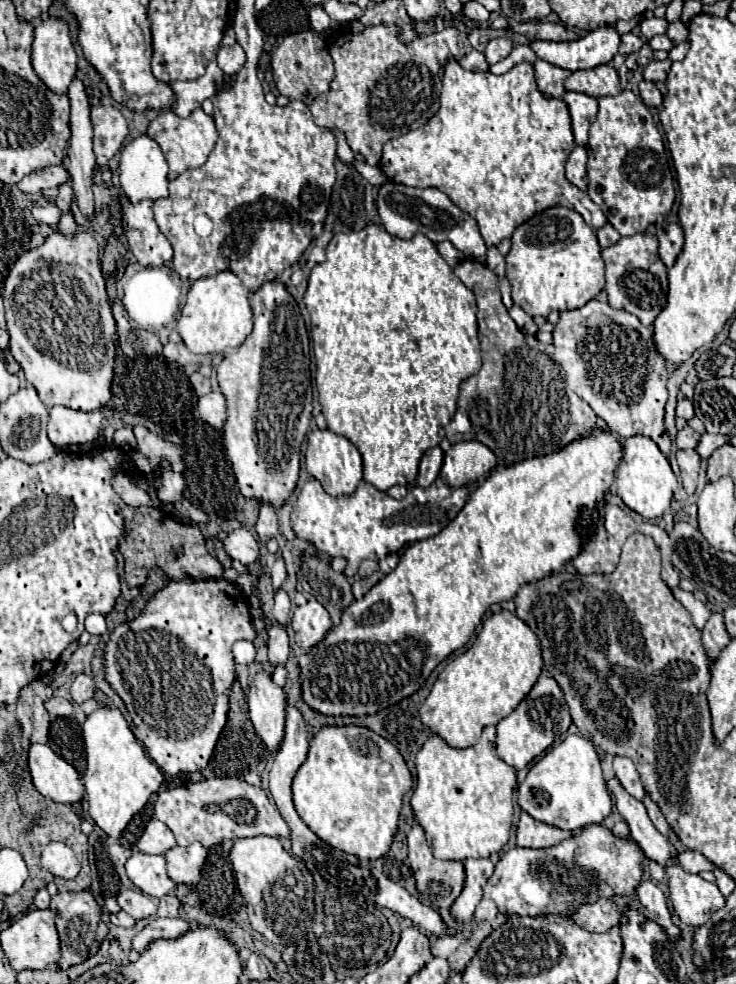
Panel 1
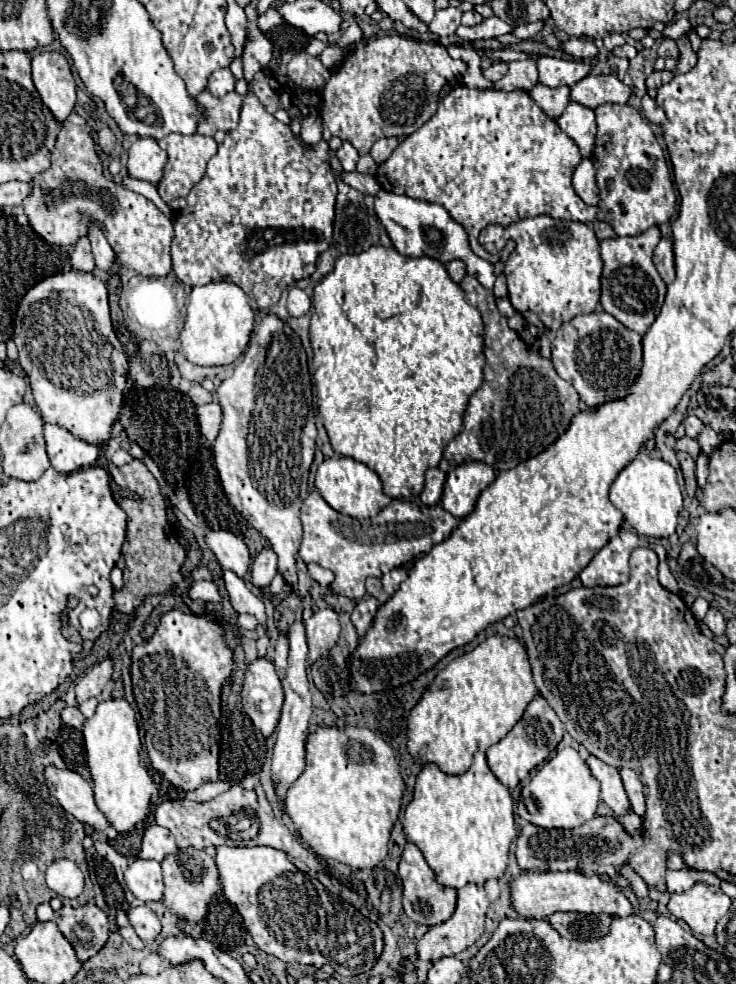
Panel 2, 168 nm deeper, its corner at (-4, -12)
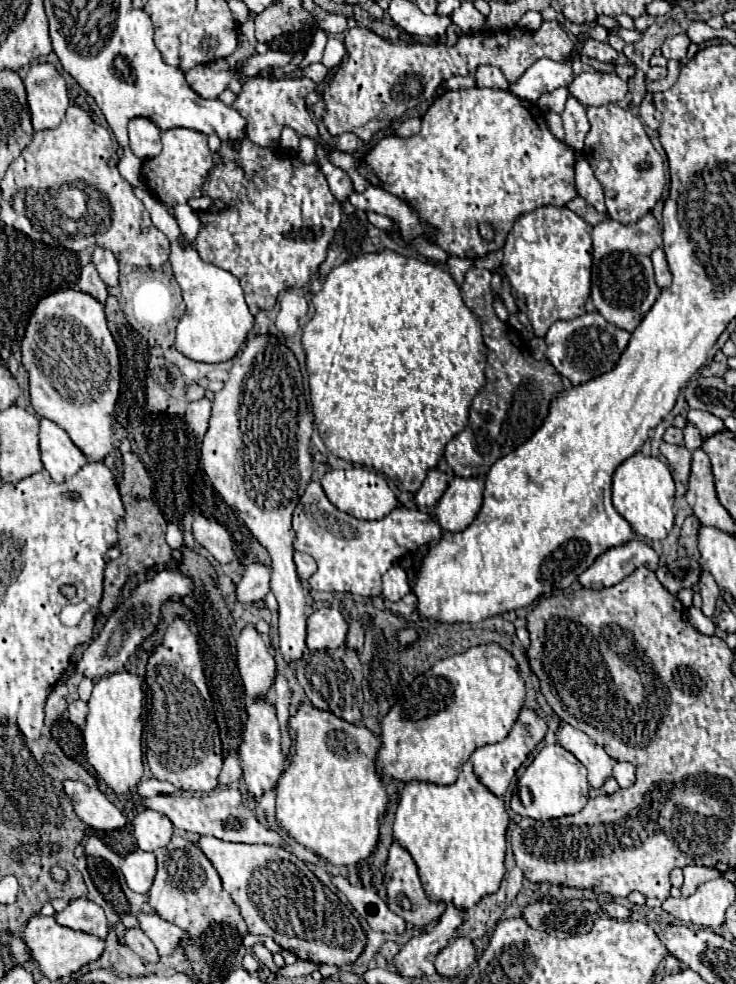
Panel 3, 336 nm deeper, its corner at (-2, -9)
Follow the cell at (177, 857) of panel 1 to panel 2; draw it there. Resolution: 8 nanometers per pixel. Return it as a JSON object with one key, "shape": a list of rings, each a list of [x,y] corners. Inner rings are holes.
{"shape":[[[179,848],[173,856],[165,856],[165,860],[161,862],[161,868],[163,868],[163,880],[165,880],[165,892],[163,892],[165,908],[177,918],[183,918],[189,922],[201,922],[209,910],[209,904],[221,892],[219,872],[213,856],[197,848]]]}

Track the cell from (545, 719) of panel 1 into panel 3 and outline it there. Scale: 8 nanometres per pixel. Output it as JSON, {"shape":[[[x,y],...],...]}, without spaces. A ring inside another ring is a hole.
{"shape":[[[523,707],[521,713],[519,713],[519,719],[515,721],[515,725],[511,729],[511,733],[503,741],[499,741],[499,743],[479,747],[471,755],[469,761],[473,763],[473,769],[475,769],[477,777],[483,781],[483,785],[487,785],[487,789],[491,789],[497,797],[503,797],[507,787],[509,787],[509,783],[513,781],[517,769],[521,767],[521,763],[525,763],[525,759],[531,755],[531,751],[537,747],[537,743],[545,737],[545,733],[547,733],[547,723],[541,717],[539,707],[537,709]]]}

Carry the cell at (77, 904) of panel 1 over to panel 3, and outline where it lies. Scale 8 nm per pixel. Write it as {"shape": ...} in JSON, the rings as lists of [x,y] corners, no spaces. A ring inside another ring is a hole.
{"shape":[[[87,897],[71,901],[61,913],[55,915],[55,921],[63,927],[69,927],[73,931],[83,931],[99,939],[105,939],[109,931],[103,909],[97,903],[89,901]]]}

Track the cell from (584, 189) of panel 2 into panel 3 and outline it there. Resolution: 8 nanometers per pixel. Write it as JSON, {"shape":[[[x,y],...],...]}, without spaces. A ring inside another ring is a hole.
{"shape":[[[579,159],[575,165],[575,187],[577,193],[589,203],[593,205],[599,213],[605,213],[605,203],[603,203],[603,187],[599,185],[599,181],[593,175],[591,165],[585,159]]]}

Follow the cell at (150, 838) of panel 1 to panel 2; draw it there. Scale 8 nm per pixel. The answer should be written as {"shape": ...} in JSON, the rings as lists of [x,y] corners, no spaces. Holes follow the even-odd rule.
{"shape":[[[157,824],[149,826],[143,834],[143,844],[141,844],[141,858],[147,860],[157,860],[161,862],[167,854],[177,852],[177,844],[173,834],[167,828],[161,828]]]}

